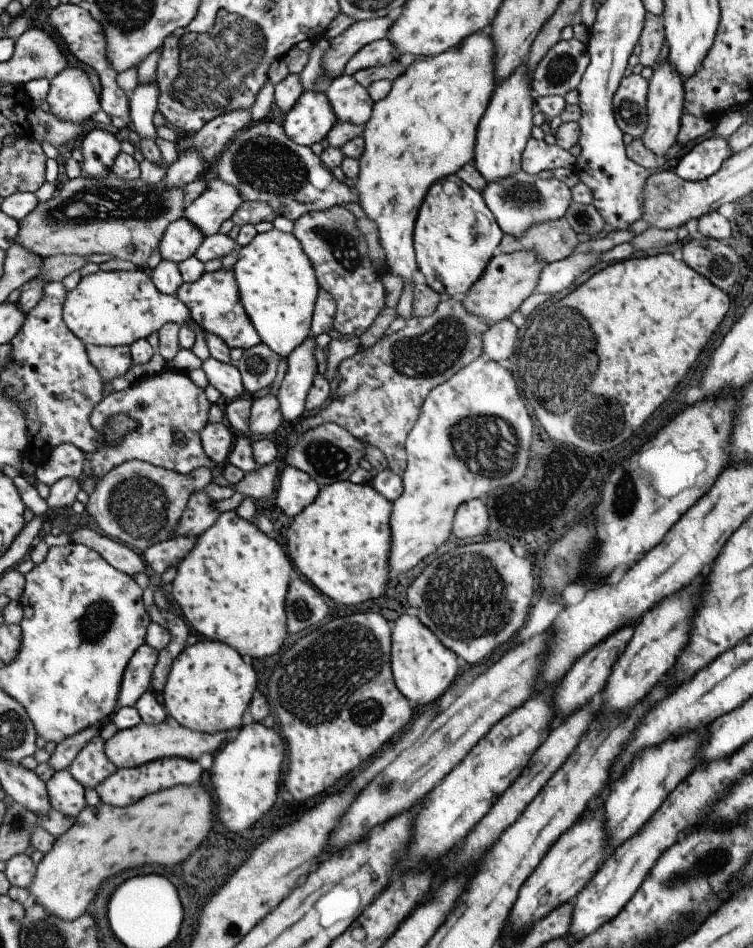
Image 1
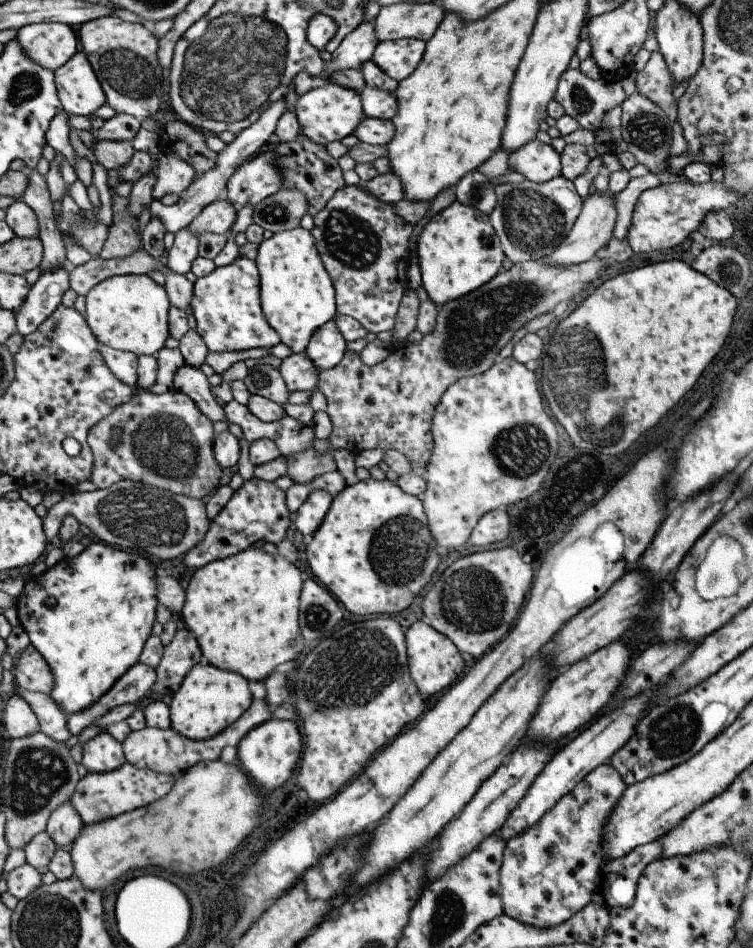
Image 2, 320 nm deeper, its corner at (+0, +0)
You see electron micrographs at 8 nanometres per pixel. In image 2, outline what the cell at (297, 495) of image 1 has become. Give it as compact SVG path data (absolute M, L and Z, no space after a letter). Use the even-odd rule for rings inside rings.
M311 490L303 504L295 512L295 520L292 529L303 535L304 539L311 537L311 534L317 530L319 522L329 510L332 497L323 490Z

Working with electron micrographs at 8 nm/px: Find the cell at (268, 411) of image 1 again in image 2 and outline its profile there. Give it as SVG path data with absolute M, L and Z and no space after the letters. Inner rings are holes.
M303 351L281 360L278 372L288 393L316 389L319 371L309 362Z

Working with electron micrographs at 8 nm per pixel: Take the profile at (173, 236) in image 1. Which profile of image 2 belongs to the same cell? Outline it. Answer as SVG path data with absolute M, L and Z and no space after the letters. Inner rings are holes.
M225 198L210 202L188 224L188 231L199 236L201 233L225 234L236 217L236 208Z

